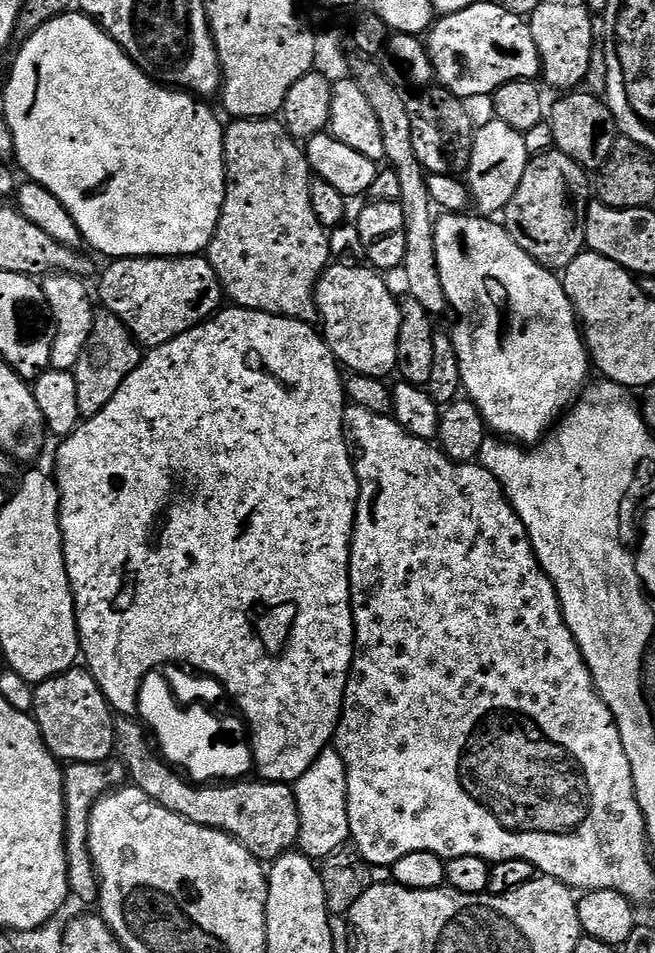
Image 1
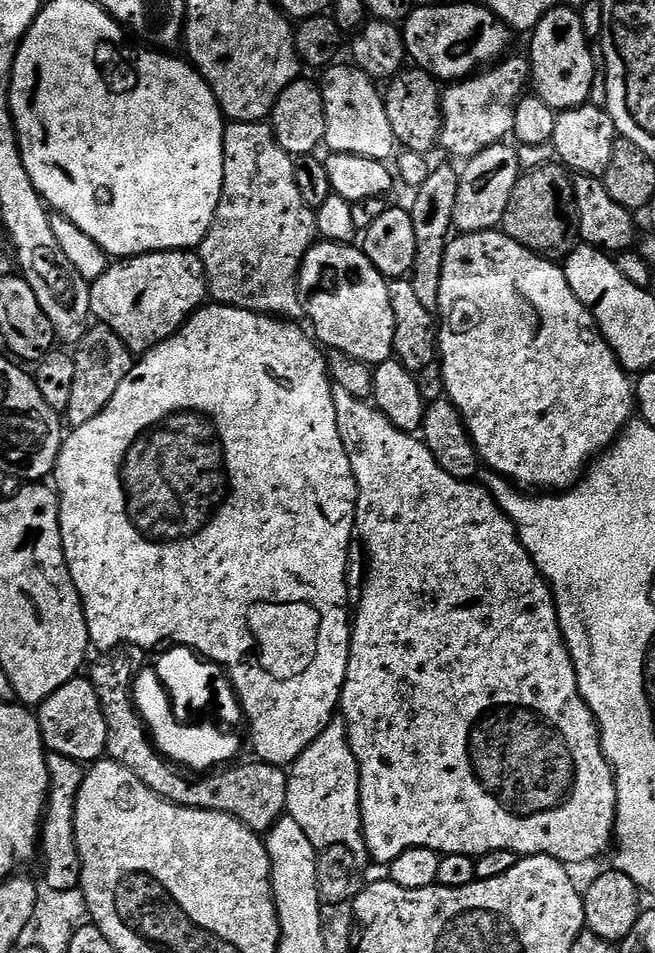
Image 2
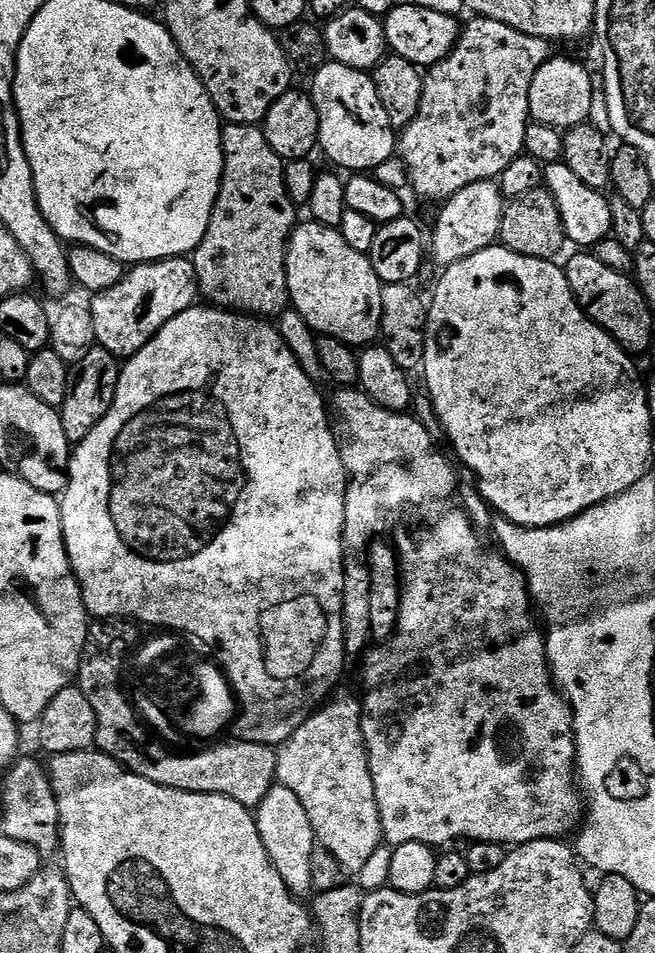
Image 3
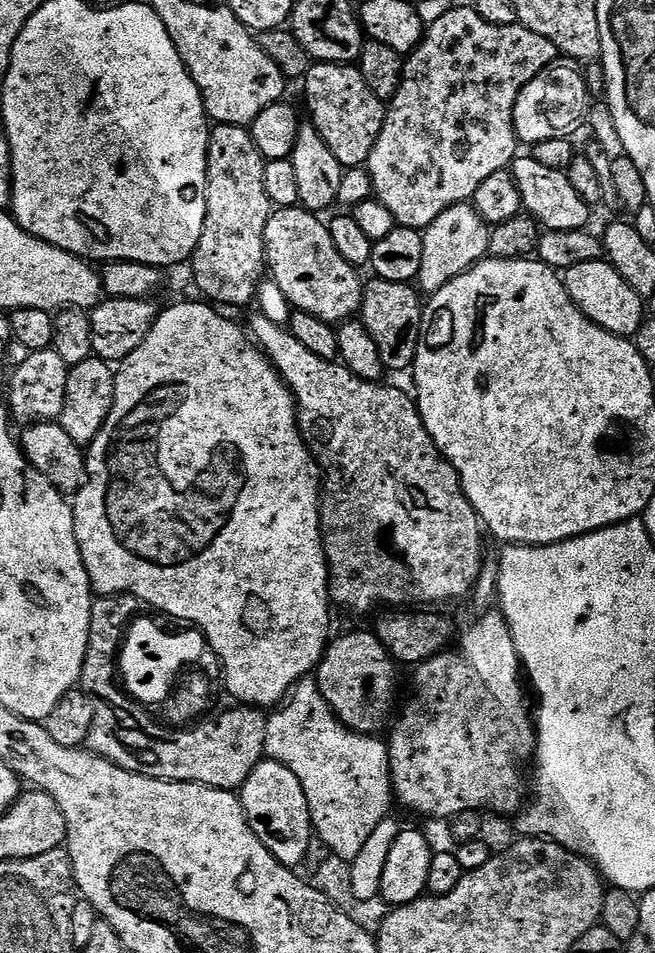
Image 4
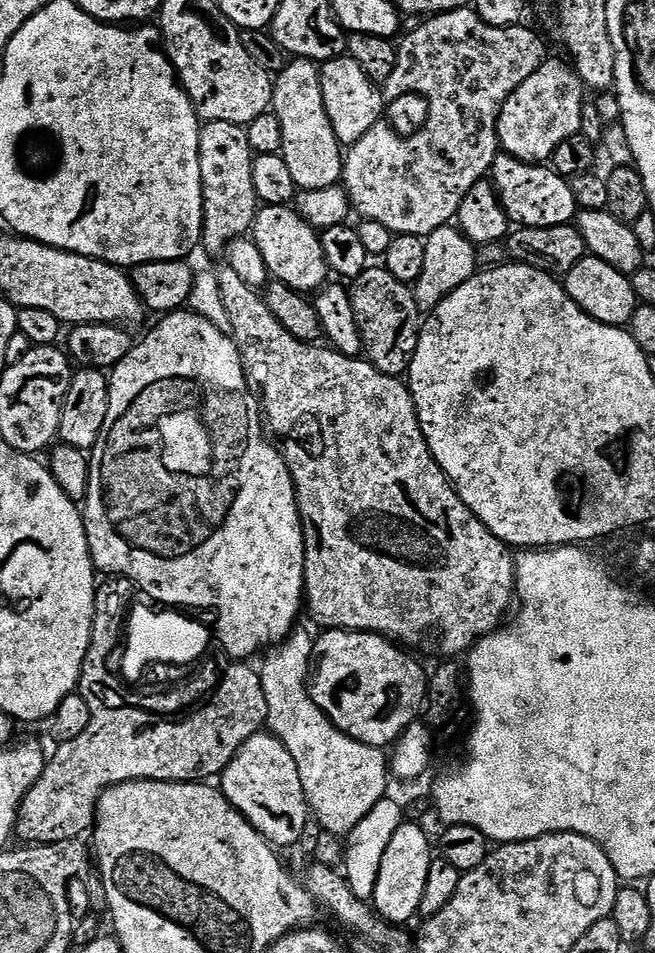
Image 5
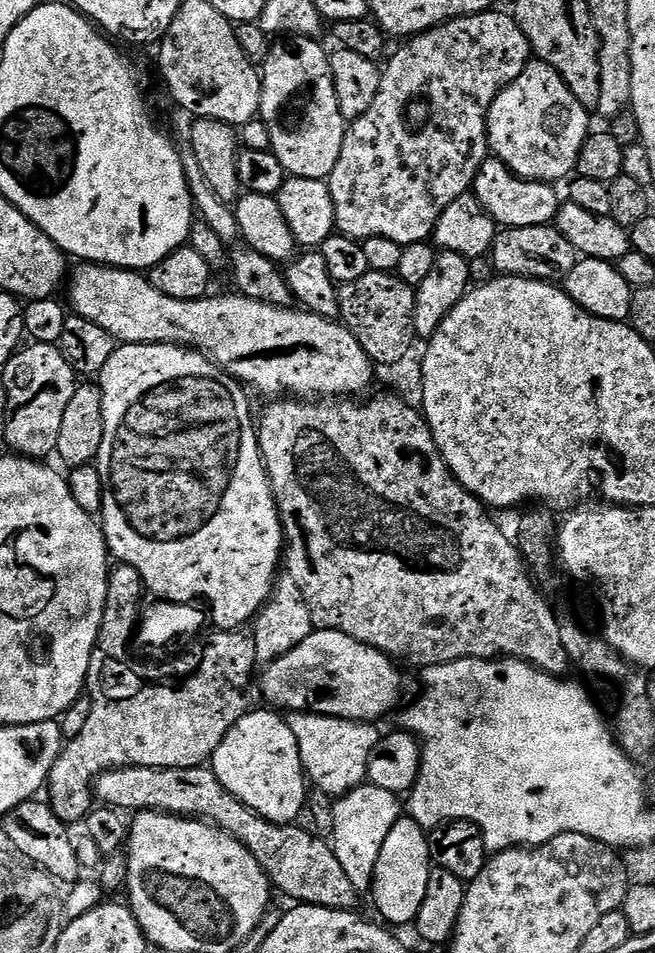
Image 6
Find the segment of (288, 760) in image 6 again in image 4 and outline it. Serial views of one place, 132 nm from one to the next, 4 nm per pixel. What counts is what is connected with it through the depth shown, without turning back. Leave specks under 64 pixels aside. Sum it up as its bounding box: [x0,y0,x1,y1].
[238,758,314,870]

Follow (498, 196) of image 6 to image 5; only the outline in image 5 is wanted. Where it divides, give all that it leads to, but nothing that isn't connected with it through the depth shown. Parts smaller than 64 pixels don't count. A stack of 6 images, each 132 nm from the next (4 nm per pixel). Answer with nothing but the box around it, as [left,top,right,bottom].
[490,154,578,228]

